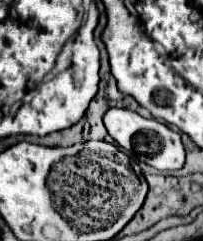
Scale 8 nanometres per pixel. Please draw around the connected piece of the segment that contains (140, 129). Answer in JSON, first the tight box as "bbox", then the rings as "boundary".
{"bbox":[105,108,185,170],"boundary":[[[111,108],[105,114],[105,128],[111,134],[111,138],[135,160],[145,162],[157,170],[179,170],[185,164],[185,148],[181,142],[179,132],[171,130],[169,126],[165,126],[159,120],[147,120],[131,110],[121,110],[121,108]]]}

